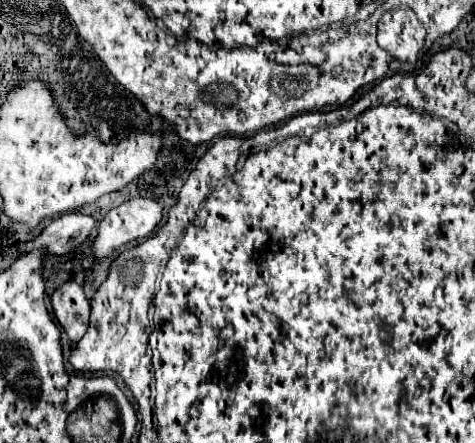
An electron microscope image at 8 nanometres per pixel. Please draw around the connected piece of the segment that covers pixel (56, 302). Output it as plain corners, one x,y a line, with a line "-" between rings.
76,283
60,285
52,293
52,309
68,337
78,343
80,337
84,337
90,319
90,303
82,287

